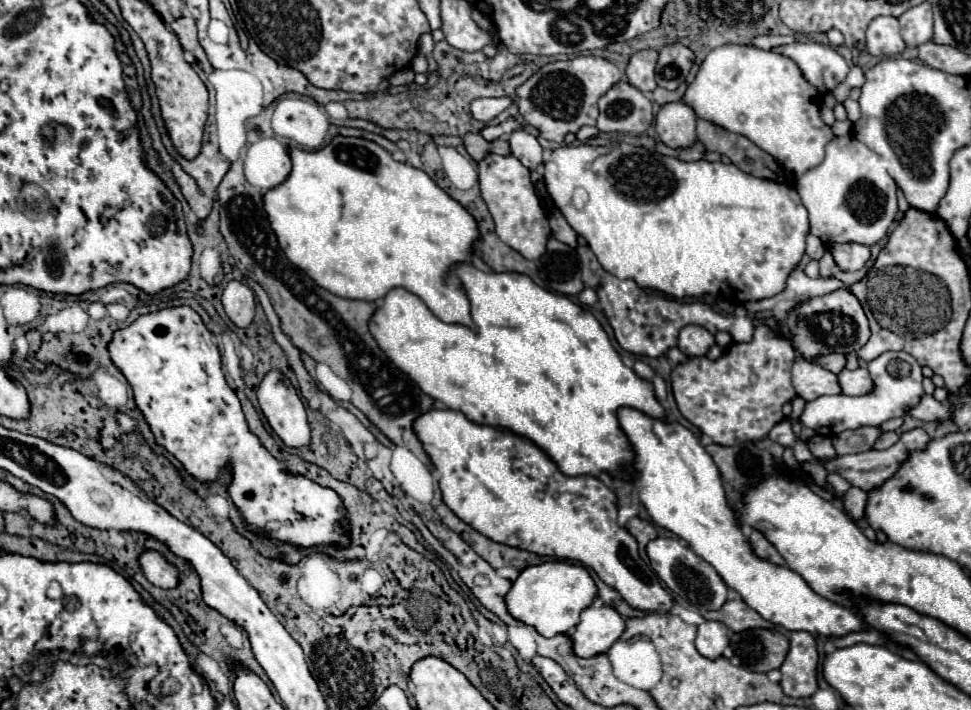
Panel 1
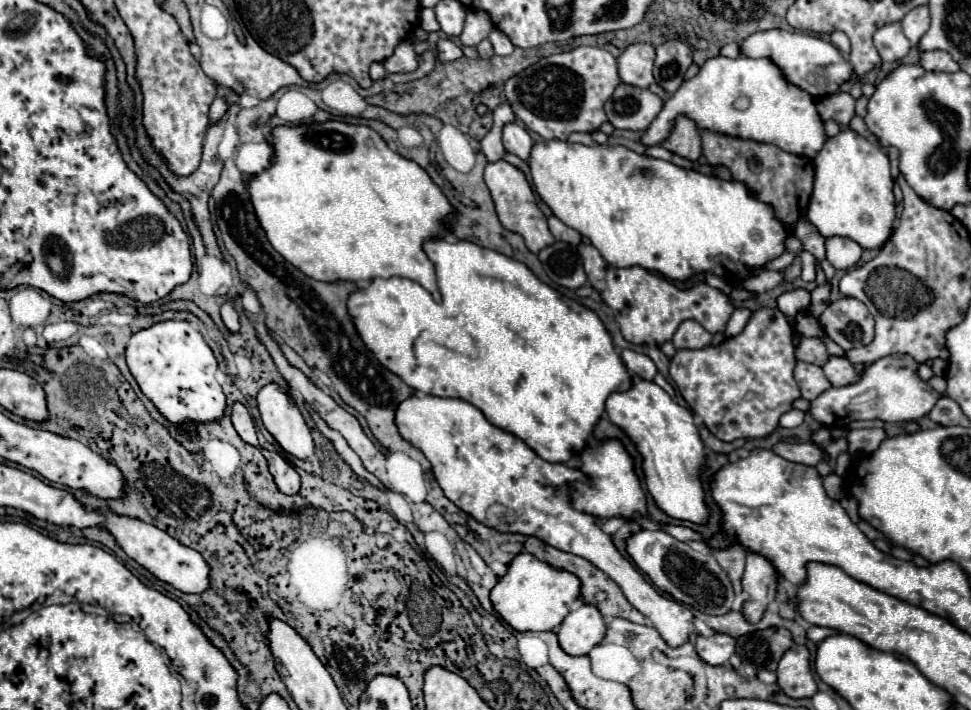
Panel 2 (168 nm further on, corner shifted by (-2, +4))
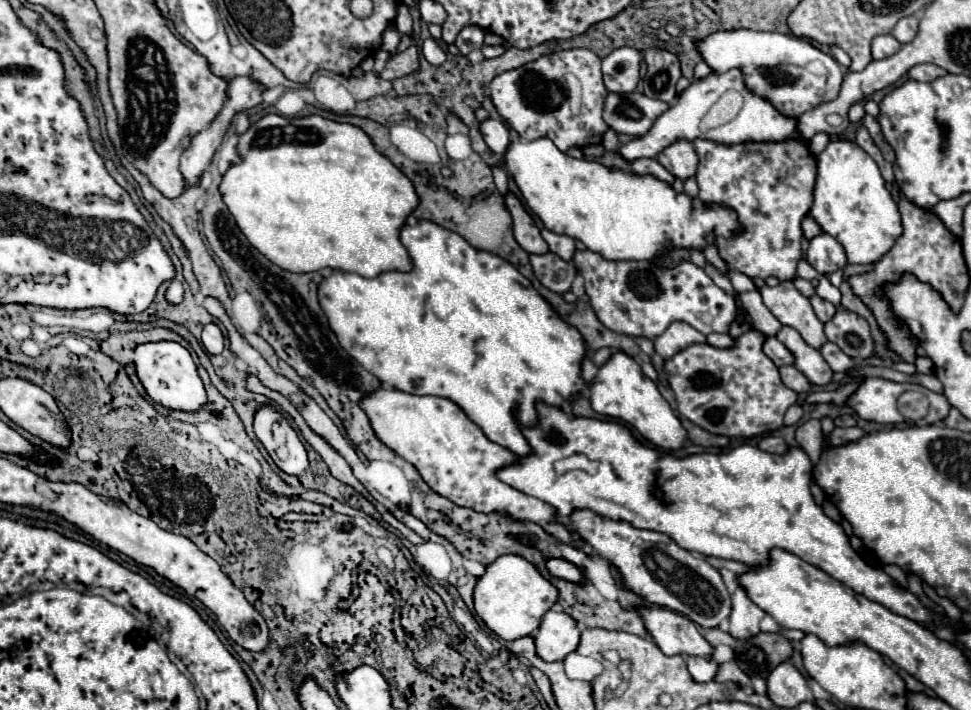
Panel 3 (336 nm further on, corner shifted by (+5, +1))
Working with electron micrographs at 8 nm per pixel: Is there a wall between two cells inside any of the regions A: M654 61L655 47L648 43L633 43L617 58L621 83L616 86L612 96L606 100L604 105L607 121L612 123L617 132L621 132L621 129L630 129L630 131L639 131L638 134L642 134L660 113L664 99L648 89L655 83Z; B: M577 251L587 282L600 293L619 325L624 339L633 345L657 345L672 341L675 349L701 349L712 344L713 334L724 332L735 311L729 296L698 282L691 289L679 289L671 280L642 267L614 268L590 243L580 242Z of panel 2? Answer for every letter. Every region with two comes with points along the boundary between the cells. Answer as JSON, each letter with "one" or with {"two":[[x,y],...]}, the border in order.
{"A":{"two":[[621,82],[634,85],[647,88]]},"B":{"two":[[713,333],[699,322],[687,319],[677,327],[671,336],[671,340]]}}

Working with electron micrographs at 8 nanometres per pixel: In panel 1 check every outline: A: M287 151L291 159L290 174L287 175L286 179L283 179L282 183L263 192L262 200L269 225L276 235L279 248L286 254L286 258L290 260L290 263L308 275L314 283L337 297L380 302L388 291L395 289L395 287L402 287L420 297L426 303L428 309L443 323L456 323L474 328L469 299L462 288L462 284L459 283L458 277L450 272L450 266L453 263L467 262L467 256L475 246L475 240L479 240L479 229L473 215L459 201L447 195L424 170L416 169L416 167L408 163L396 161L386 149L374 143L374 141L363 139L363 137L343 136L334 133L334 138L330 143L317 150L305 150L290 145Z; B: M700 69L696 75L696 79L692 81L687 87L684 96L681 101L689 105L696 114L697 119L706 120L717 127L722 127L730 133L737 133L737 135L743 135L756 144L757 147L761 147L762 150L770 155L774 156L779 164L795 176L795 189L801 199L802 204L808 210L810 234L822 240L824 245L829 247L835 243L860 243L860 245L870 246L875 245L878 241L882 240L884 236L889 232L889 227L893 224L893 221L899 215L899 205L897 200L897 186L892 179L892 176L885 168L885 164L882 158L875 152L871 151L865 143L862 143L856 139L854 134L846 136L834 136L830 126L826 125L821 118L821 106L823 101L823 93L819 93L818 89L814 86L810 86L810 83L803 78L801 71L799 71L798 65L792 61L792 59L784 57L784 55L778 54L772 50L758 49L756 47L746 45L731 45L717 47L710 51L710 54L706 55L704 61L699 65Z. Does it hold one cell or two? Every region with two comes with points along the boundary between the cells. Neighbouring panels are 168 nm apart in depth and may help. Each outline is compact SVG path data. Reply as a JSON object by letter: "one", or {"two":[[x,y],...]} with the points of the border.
{"A":"one","B":{"two":[[835,136],[825,146],[824,154],[819,163],[808,168],[795,178]]}}

